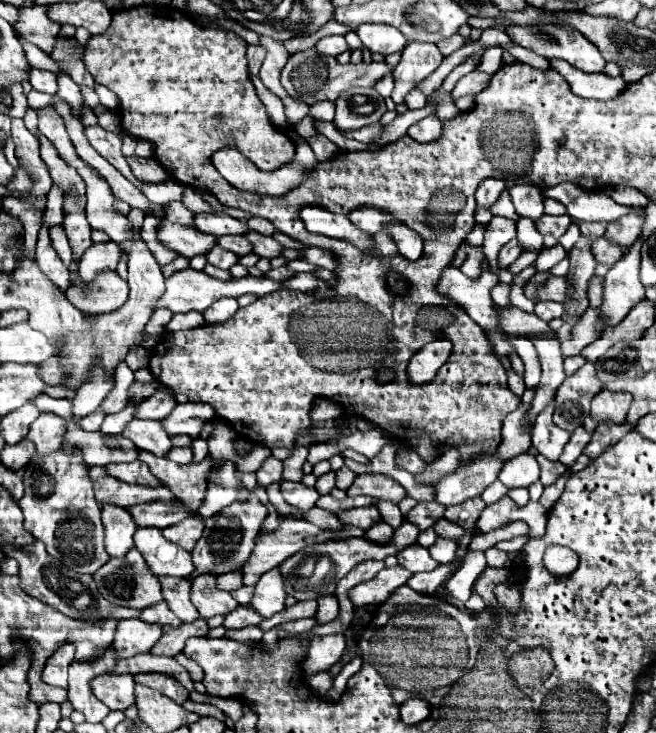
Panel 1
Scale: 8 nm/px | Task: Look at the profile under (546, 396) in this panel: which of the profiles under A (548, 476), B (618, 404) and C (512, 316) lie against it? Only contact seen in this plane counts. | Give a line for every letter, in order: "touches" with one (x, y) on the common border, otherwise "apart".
A: apart
B: apart
C: touches (545, 338)

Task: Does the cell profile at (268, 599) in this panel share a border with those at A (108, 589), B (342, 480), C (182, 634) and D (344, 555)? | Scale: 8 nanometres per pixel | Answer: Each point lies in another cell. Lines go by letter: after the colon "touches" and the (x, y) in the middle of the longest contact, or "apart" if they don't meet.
A: apart
B: apart
C: apart
D: touches (284, 579)

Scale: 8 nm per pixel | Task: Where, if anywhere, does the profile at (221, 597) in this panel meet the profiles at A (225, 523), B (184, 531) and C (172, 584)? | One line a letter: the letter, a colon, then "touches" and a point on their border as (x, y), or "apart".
A: touches (204, 572)
B: apart
C: touches (191, 600)

